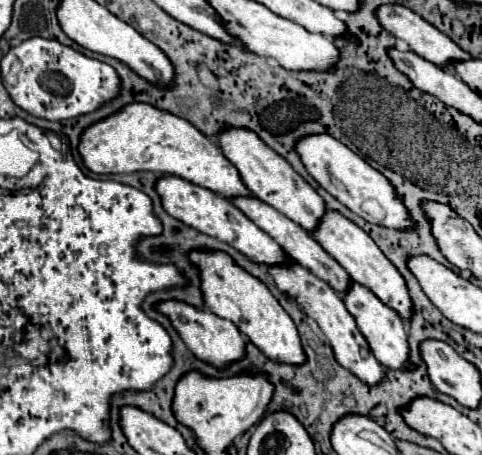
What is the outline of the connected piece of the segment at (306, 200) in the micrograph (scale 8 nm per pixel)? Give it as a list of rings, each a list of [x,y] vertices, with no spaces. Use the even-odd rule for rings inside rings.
[[[235,128],[235,132],[223,132],[223,136],[219,136],[219,142],[221,142],[221,150],[227,156],[227,160],[239,170],[243,184],[247,184],[247,188],[251,188],[251,192],[255,192],[259,200],[273,206],[281,214],[285,214],[289,220],[299,224],[303,230],[307,232],[317,230],[319,220],[327,210],[325,202],[291,168],[291,164],[287,164],[287,160],[283,160],[281,156],[275,156],[275,152],[271,152],[271,148],[267,148],[267,144],[263,144],[263,140],[255,136],[255,132],[247,132],[245,128],[239,128],[239,130]]]

